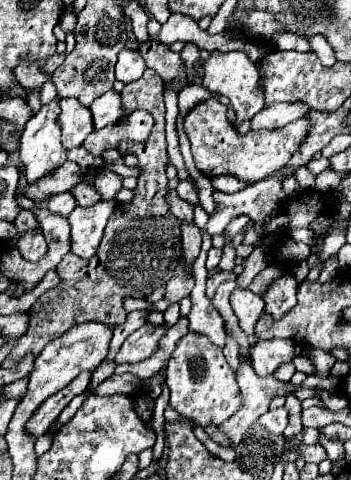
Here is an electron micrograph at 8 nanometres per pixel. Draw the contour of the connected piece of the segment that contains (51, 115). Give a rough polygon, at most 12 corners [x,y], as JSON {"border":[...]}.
{"border":[[60,96],[26,124],[20,162],[28,184],[68,160],[56,124]]}

